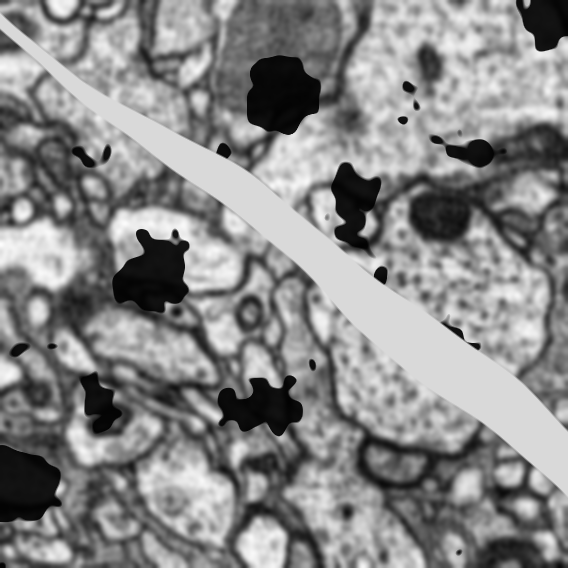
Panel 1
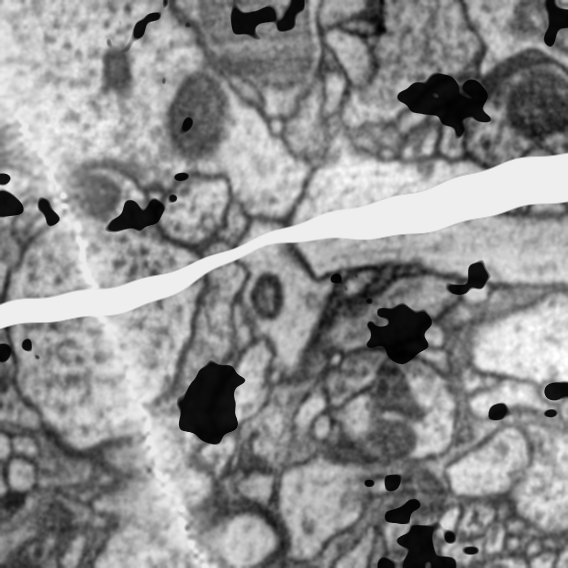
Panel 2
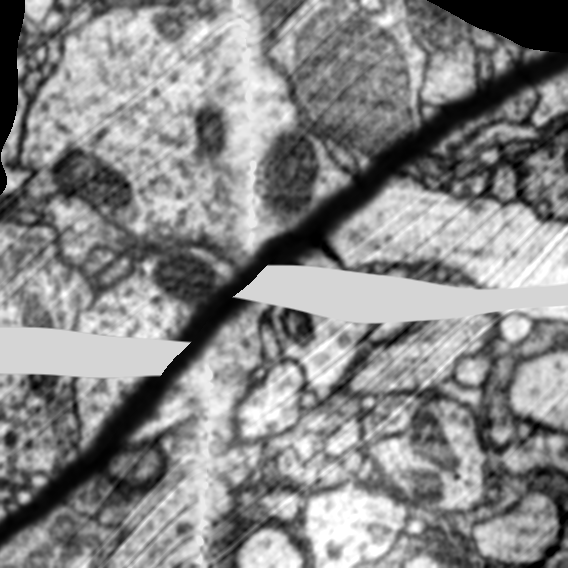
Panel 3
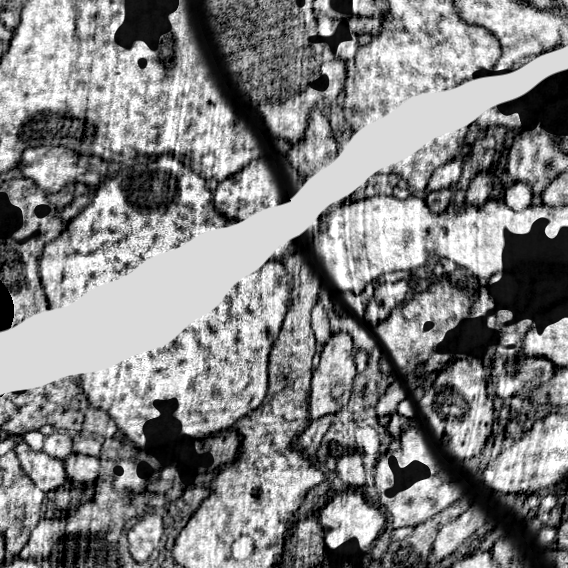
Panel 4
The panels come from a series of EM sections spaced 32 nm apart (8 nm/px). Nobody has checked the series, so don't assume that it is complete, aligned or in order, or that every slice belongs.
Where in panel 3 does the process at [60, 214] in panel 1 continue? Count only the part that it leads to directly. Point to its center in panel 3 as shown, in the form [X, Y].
[505, 177]

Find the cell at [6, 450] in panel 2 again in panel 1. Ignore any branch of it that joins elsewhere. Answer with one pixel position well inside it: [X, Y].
[565, 413]

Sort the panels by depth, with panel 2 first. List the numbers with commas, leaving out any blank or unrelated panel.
2, 3, 4, 1

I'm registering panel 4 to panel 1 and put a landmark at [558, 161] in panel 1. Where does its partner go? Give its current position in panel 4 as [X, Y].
[27, 142]

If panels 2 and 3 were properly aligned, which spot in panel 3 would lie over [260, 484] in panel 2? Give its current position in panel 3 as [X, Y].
[284, 502]

